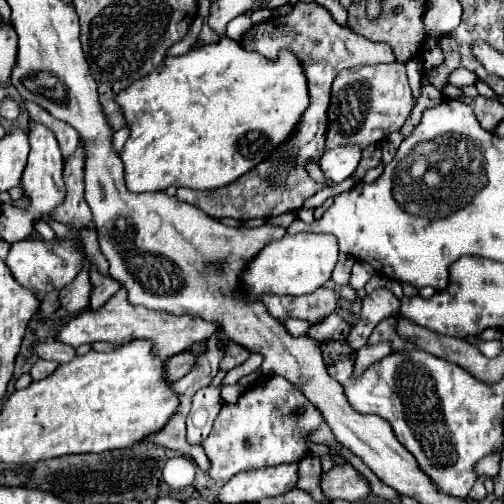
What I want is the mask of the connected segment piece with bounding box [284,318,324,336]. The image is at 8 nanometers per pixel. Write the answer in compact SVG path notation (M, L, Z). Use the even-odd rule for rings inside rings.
M286 318L284 326L288 328L288 332L292 332L292 336L304 336L308 334L308 330L316 324L320 324L324 320L316 320L316 322L306 322L306 320L294 320L294 318Z

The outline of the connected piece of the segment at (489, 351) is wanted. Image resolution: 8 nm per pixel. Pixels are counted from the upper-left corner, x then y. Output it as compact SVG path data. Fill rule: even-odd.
M468 336L466 342L472 342L484 356L498 356L502 352L500 342L486 342L486 340L480 340L478 336Z

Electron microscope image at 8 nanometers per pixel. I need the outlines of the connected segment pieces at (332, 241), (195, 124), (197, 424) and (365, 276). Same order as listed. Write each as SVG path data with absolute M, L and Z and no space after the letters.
M296 234L296 236L284 236L282 240L270 242L262 248L262 252L248 264L248 268L242 274L242 286L250 296L260 296L264 292L274 294L290 294L290 296L302 296L318 290L326 282L330 282L332 270L338 260L338 246L336 236L328 234Z
M222 36L216 44L190 50L178 58L166 58L160 72L152 72L144 80L130 84L116 96L116 102L122 106L126 124L130 126L130 138L120 152L126 168L126 186L130 192L154 192L168 186L212 190L238 180L274 152L282 140L292 136L292 128L300 122L310 98L304 66L292 52L284 50L276 60L268 60Z
M206 386L194 394L192 410L186 420L187 440L190 444L198 442L201 438L205 439L210 434L220 404L220 386Z
M356 262L354 268L352 268L350 286L352 286L354 290L364 290L364 286L366 286L366 282L372 278L372 274L374 274L374 270L372 270L370 264L366 264L366 262Z

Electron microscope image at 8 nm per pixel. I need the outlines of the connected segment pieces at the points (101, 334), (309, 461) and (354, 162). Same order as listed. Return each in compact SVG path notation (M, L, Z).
M122 288L100 310L90 310L90 312L84 312L84 314L72 318L62 328L60 340L64 344L78 348L82 344L90 344L96 340L110 342L110 344L126 344L136 338L146 338L146 340L154 342L154 354L166 360L178 352L184 352L192 344L208 340L212 334L218 332L218 328L220 328L218 324L200 320L198 316L172 316L168 312L154 312L148 308L132 306L132 304L128 304L128 292L124 292L124 288Z
M308 454L298 464L297 488L308 491L314 500L324 500L319 487L320 474L322 472L319 456Z
M348 144L348 146L338 146L334 150L328 150L318 160L318 164L328 180L338 182L352 176L352 172L358 166L358 160L360 160L360 148L356 144Z

